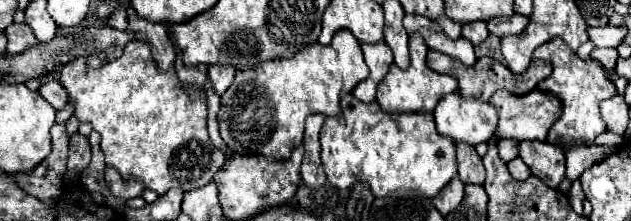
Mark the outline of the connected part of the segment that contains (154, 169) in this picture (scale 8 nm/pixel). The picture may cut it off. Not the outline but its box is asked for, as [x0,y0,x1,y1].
[59,41,225,195]

